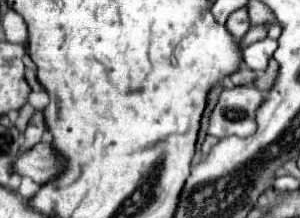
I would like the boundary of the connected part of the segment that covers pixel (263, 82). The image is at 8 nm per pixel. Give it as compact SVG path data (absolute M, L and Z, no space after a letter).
M271 59L269 61L269 67L267 67L267 71L265 73L261 73L253 83L255 83L255 87L259 87L259 91L267 91L271 85L273 85L273 79L275 79L275 75L277 75L277 71L279 71L279 65L277 65L277 61L275 59Z

